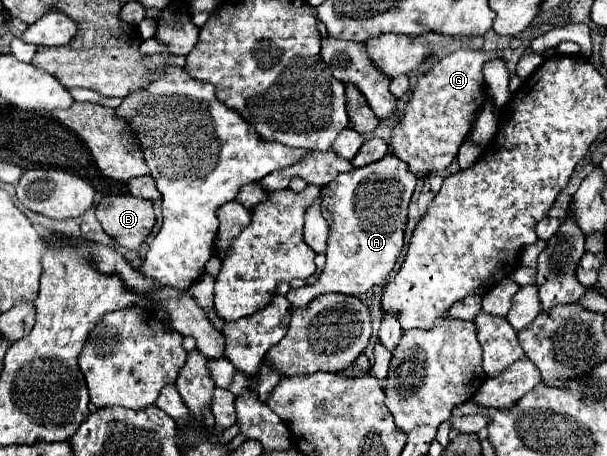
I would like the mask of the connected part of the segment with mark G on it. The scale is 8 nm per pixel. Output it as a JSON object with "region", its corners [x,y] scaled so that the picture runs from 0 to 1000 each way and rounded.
{"region":[[[753,107],[727,129],[703,164],[690,164],[690,182],[671,239],[664,243],[664,261],[644,296],[647,336],[664,349],[684,384],[733,371],[750,349],[753,327],[776,287],[783,248],[802,221],[796,191],[796,143],[815,125],[825,121],[815,112],[802,116],[796,107]]]}

